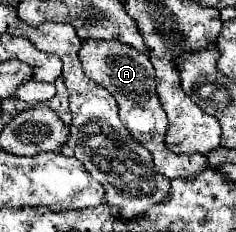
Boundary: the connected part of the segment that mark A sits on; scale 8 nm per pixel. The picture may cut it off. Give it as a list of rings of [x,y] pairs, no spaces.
[[[82,41],[82,49],[78,51],[84,73],[104,89],[112,93],[120,107],[120,119],[128,127],[130,135],[144,145],[152,157],[158,171],[168,177],[192,177],[192,173],[200,173],[204,169],[206,155],[178,155],[166,147],[164,135],[168,131],[168,117],[156,93],[156,73],[146,53],[136,53],[136,49],[128,49],[128,45],[120,45],[120,41]]]

